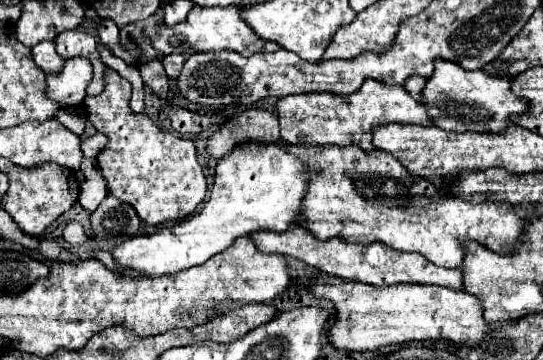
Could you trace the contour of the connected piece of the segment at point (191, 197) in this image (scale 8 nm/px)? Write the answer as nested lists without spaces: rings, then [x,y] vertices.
[[[105,66],[103,80],[105,90],[99,96],[87,96],[85,106],[97,132],[109,138],[107,146],[97,156],[97,168],[107,182],[109,194],[131,204],[147,224],[157,226],[185,220],[197,210],[207,192],[205,174],[197,162],[193,140],[161,130],[145,114],[133,114],[129,110],[131,84],[113,68]]]

